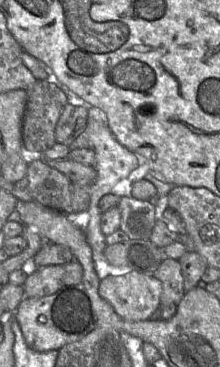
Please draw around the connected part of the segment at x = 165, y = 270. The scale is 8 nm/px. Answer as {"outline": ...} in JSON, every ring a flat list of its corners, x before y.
{"outline":[[164,257,154,277,162,284,161,307,171,304,177,305,185,294,179,261]]}

